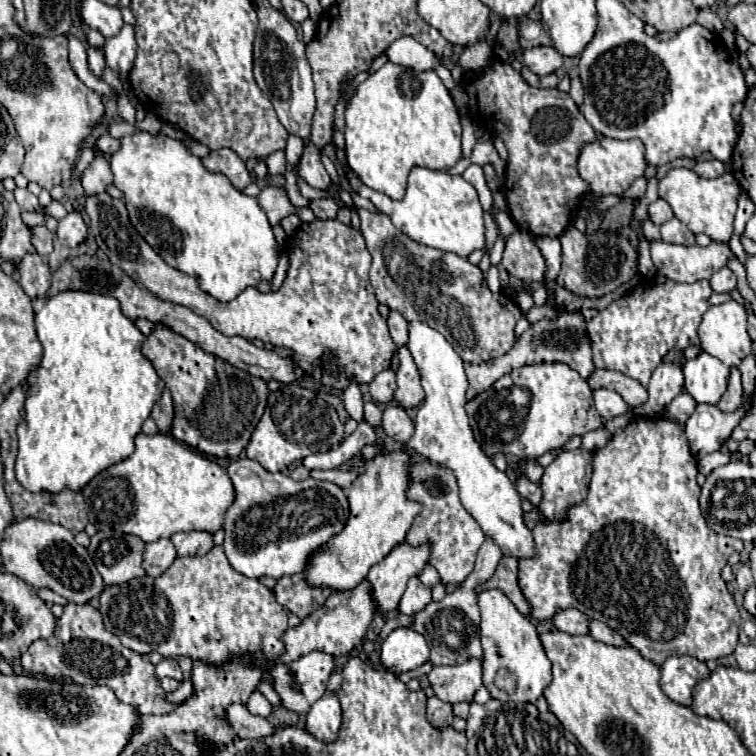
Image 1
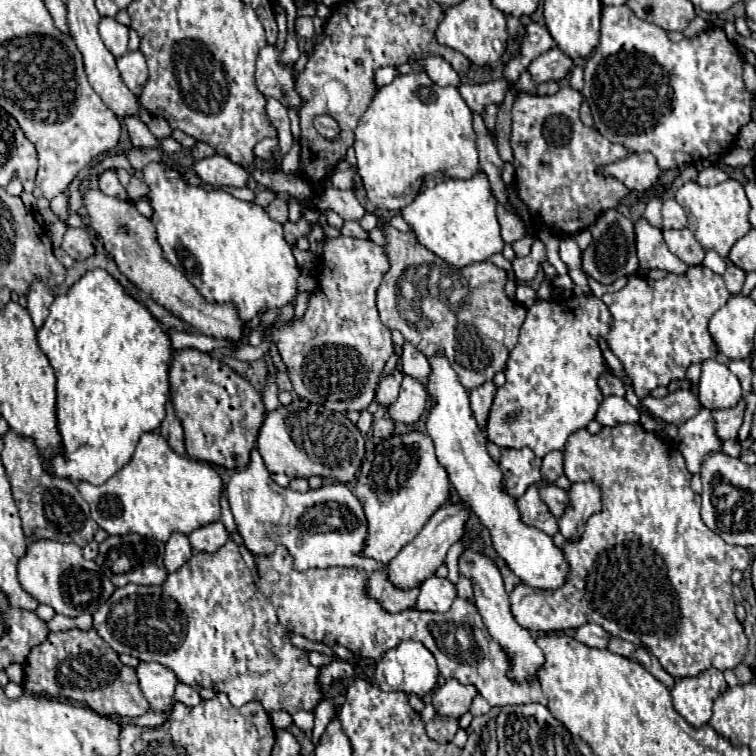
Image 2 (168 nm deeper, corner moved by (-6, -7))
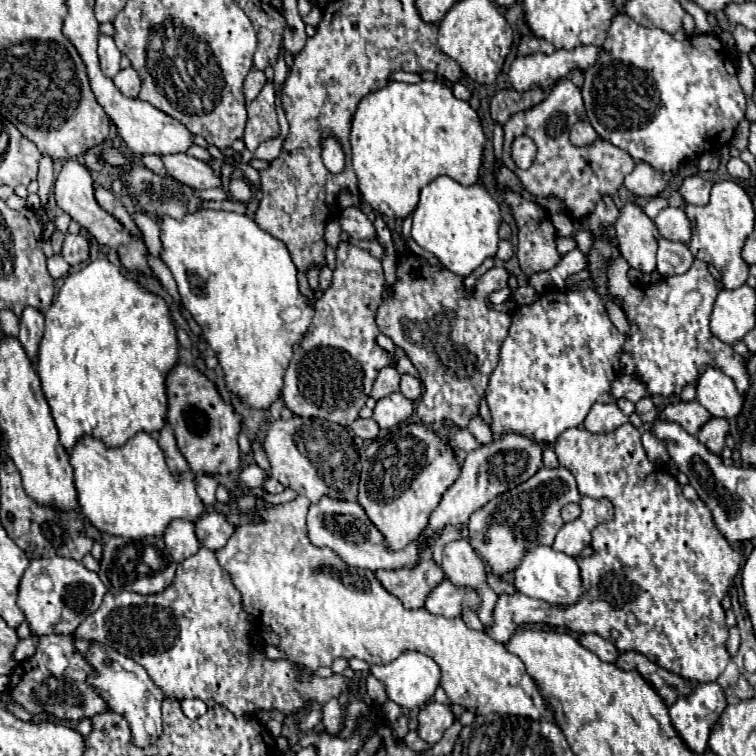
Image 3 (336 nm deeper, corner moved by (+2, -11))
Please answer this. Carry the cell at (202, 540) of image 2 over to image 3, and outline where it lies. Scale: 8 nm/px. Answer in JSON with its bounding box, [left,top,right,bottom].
[196,510,236,550]

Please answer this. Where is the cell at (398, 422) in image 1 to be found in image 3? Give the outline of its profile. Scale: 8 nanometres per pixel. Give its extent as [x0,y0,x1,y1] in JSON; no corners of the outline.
[348,418,378,440]

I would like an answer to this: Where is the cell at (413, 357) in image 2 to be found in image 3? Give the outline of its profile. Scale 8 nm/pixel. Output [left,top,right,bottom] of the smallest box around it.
[400,374,422,402]

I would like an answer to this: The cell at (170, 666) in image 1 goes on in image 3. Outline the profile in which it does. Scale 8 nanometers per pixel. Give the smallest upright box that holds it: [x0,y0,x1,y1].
[86,640,164,748]

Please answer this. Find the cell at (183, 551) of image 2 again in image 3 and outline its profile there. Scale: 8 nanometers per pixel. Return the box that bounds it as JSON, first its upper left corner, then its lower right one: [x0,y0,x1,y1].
[164,520,200,562]

